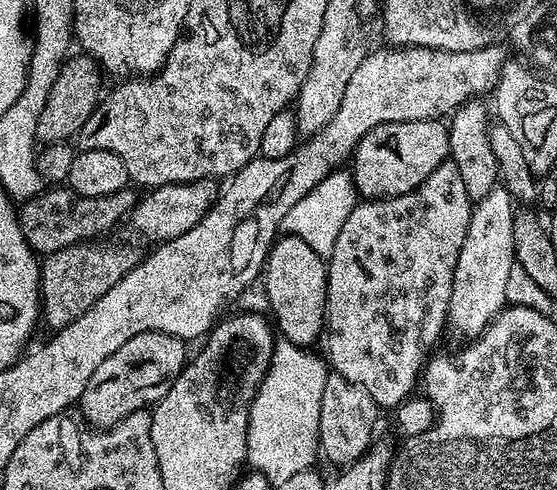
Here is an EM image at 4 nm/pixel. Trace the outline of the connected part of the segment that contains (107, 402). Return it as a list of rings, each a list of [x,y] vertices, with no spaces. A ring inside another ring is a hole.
[[[143,332],[118,346],[118,350],[90,374],[90,382],[86,382],[86,390],[82,390],[78,409],[83,423],[96,430],[112,428],[132,412],[155,405],[180,377],[186,363],[184,348],[185,341],[161,332]]]

